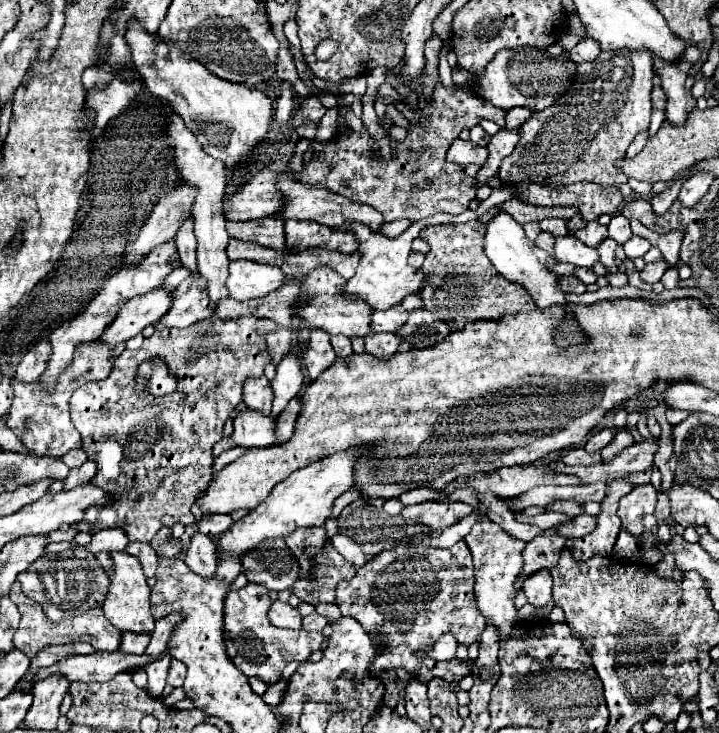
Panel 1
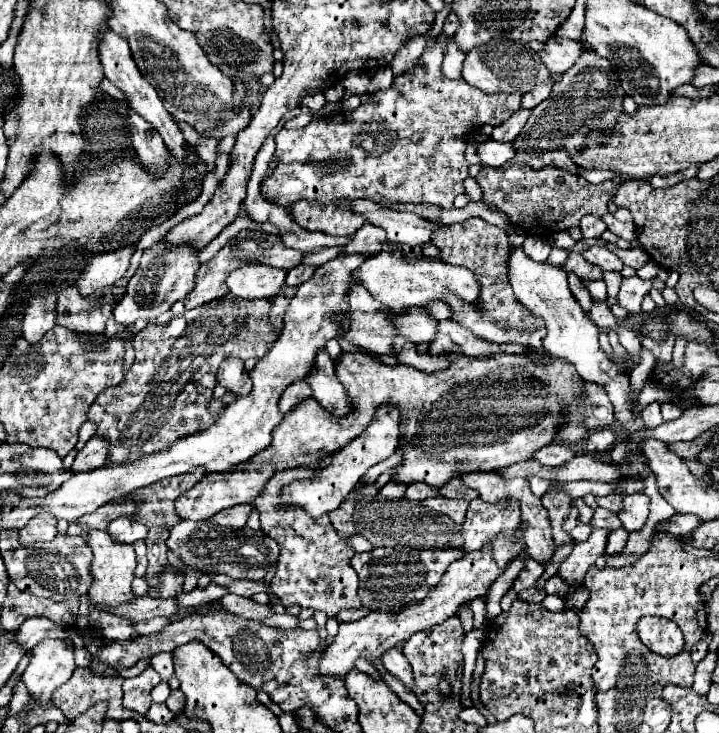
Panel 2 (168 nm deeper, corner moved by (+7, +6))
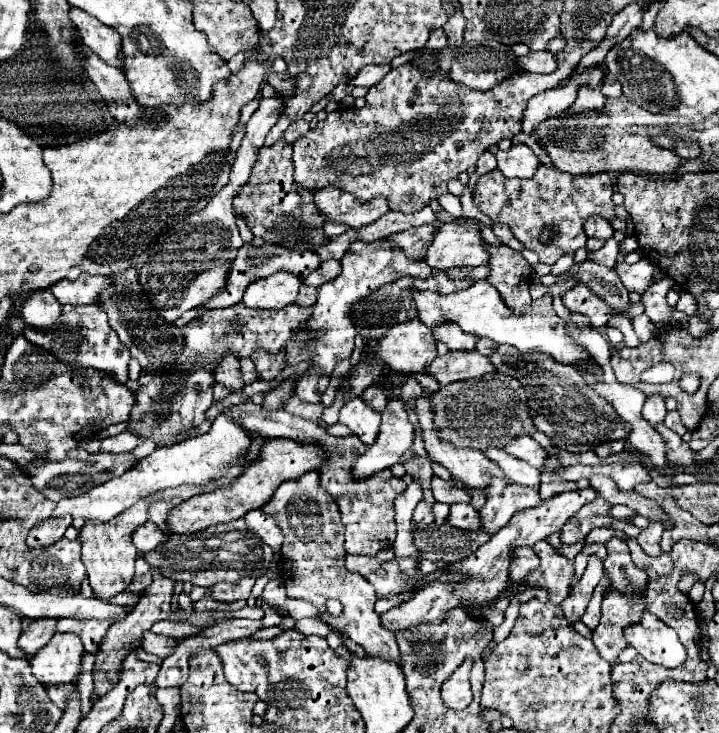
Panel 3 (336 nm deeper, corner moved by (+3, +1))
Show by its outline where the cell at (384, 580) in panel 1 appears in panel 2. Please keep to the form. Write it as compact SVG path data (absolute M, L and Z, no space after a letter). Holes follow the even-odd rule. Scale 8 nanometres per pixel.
M408 546L394 548L374 548L370 552L354 554L352 568L360 578L358 596L362 606L378 612L400 612L410 606L414 600L422 600L444 576L448 566L460 558L464 558L464 550L460 548L442 548L442 550L414 550Z

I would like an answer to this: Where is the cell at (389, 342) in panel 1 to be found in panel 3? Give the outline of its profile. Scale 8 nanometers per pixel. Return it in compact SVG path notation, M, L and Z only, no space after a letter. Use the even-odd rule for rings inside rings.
M448 351L434 359L430 373L440 385L448 385L464 379L480 379L488 373L496 373L496 367L478 351Z

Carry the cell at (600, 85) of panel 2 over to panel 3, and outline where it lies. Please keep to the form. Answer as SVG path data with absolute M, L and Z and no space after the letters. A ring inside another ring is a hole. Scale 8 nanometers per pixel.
M602 85L596 87L596 91L592 89L586 89L586 87L580 87L580 93L578 93L578 99L574 103L572 109L568 111L586 111L586 109L596 109L596 107L604 107L604 95L602 95Z

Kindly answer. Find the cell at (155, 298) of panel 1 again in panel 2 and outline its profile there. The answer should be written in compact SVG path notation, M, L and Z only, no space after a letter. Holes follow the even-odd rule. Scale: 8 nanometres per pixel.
M156 242L152 248L144 250L140 268L128 282L128 292L114 306L114 320L122 326L132 326L136 320L154 320L166 312L176 300L182 300L188 290L192 290L192 276L198 270L196 252L182 248L168 248L164 242Z

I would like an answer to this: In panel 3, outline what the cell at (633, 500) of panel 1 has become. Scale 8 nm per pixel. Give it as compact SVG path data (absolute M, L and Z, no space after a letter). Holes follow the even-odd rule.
M650 521L650 527L644 529L640 533L640 537L636 539L642 547L642 551L648 555L648 557L658 557L662 555L662 549L660 549L660 537L662 537L662 523L656 523L656 521Z

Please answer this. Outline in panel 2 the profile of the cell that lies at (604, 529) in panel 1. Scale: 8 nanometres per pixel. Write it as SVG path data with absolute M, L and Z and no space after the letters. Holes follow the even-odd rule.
M594 528L586 542L576 542L570 556L560 564L560 578L570 586L580 586L586 570L596 562L600 554L604 554L608 534L610 532L604 528Z

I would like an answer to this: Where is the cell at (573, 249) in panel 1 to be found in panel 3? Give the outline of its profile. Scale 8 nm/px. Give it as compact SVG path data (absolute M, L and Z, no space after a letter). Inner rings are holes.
M640 259L638 263L634 265L628 265L628 263L618 263L616 267L616 273L620 275L624 287L628 291L636 291L636 293L646 293L648 287L652 285L652 271L654 271L654 265L648 261L648 259Z

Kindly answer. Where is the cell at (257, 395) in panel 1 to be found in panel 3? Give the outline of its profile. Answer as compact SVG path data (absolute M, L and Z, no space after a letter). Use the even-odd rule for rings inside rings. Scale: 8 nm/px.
M230 353L222 355L220 361L216 363L216 369L214 369L214 379L222 385L226 385L232 393L240 391L244 387L242 383L242 373L240 373L240 365L238 365L238 359Z

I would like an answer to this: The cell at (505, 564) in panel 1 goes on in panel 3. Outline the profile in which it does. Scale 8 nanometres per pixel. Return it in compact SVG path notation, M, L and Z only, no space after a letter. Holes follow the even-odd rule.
M492 479L486 491L488 491L488 501L480 511L480 519L482 519L482 529L490 535L500 531L516 511L522 511L526 507L536 507L542 503L538 489L522 487L518 483L504 479Z

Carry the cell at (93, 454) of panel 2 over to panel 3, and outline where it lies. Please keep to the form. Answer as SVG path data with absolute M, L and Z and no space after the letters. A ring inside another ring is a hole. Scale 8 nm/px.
M130 431L120 433L116 437L102 439L102 451L106 451L106 453L126 453L136 447L138 447L138 435L134 435Z

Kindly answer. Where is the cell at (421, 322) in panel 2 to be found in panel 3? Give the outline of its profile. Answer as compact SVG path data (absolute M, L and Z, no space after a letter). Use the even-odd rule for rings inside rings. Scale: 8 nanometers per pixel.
M444 323L444 327L434 327L434 335L438 341L446 343L450 351L474 351L476 335L464 335L460 327L452 327L452 323Z

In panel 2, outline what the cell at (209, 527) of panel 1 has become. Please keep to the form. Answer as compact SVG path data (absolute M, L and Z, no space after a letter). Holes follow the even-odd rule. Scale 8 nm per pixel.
M238 504L238 506L232 506L232 508L228 508L228 510L222 510L222 512L214 514L210 520L212 520L214 524L218 524L218 526L244 528L250 510L252 510L250 504Z

